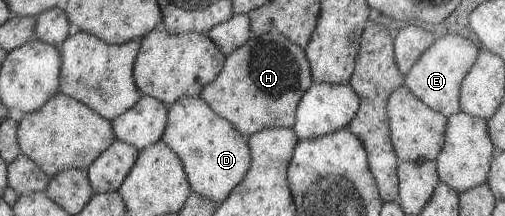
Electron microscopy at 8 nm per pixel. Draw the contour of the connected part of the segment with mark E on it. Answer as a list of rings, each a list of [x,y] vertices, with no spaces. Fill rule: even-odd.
[[[447,34],[436,37],[404,76],[404,86],[429,109],[448,118],[460,111],[458,97],[461,80],[474,64],[479,52],[478,47],[463,36]]]

